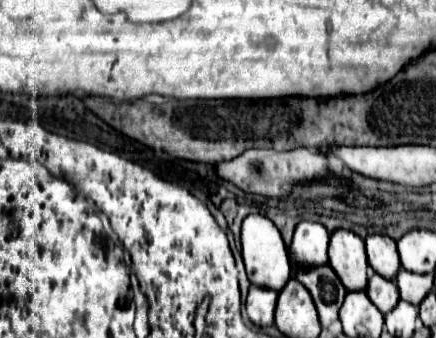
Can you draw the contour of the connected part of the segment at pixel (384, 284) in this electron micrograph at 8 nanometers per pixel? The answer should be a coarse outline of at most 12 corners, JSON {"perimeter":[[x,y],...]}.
{"perimeter":[[373,274],[365,288],[369,300],[385,314],[399,302],[393,280]]}

